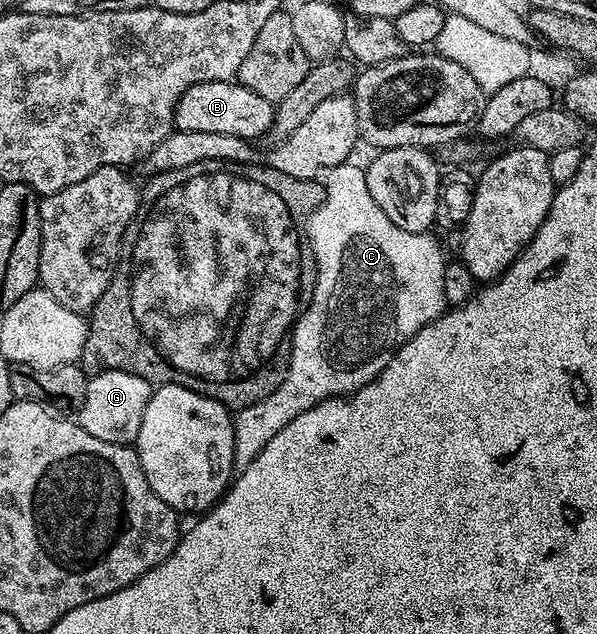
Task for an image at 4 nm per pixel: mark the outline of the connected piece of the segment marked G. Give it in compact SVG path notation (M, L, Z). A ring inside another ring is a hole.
M117 368L97 371L86 386L86 398L78 413L78 423L86 430L86 434L94 434L94 438L98 438L102 442L135 445L138 430L142 430L142 414L146 414L146 406L150 402L153 391L153 384L145 376L130 374Z

